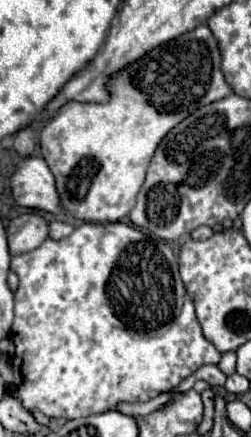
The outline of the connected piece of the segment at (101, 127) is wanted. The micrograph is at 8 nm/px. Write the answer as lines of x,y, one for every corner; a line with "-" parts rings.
201,24
117,72
111,80
111,100
107,104
65,104
41,130
41,154
55,176
63,208
85,222
119,222
125,218
137,200
147,166
163,136
197,108
231,94
233,88
221,72
221,50
217,40
207,24

